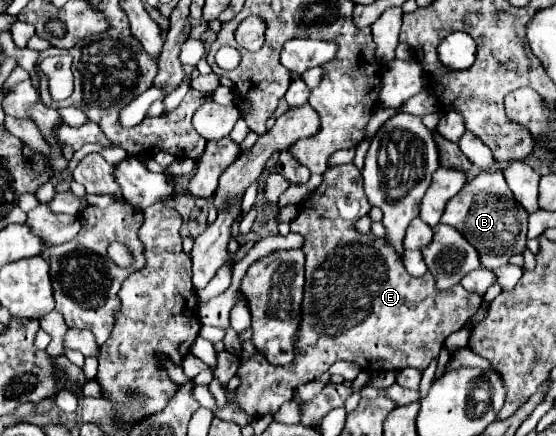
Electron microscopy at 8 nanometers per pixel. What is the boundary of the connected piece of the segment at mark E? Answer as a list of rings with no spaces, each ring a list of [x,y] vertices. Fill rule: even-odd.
[[[346,163],[346,165],[338,165],[338,167],[328,169],[328,171],[323,174],[322,185],[320,185],[304,203],[300,203],[300,207],[298,207],[298,217],[290,223],[290,231],[292,231],[292,233],[300,233],[300,235],[304,237],[302,251],[304,251],[304,255],[306,255],[306,287],[304,287],[302,325],[300,325],[300,331],[298,331],[300,341],[298,341],[298,345],[296,345],[296,359],[294,359],[290,365],[286,365],[286,367],[276,367],[276,365],[270,365],[270,363],[264,359],[264,355],[258,351],[258,353],[256,353],[254,357],[250,357],[248,361],[240,361],[240,367],[238,367],[238,373],[236,373],[236,375],[242,379],[242,385],[236,389],[236,401],[238,401],[238,405],[240,405],[248,415],[276,413],[278,407],[280,407],[282,403],[286,403],[286,401],[290,401],[290,399],[294,397],[294,389],[296,389],[298,385],[302,385],[302,383],[306,383],[306,381],[312,381],[314,377],[326,373],[328,367],[334,365],[336,361],[350,361],[350,363],[356,363],[356,365],[360,365],[360,367],[362,367],[364,371],[368,371],[368,373],[400,371],[400,369],[406,369],[406,367],[416,367],[416,369],[424,371],[424,369],[430,365],[430,361],[438,357],[440,347],[444,345],[444,339],[446,339],[450,333],[458,331],[458,329],[460,329],[460,327],[478,311],[480,301],[482,301],[480,295],[466,291],[462,285],[452,287],[452,291],[436,291],[432,273],[426,273],[424,277],[418,277],[418,279],[410,277],[410,275],[406,273],[406,269],[404,269],[400,257],[396,255],[396,251],[392,251],[392,247],[388,247],[388,241],[378,239],[376,235],[362,235],[362,233],[358,233],[358,231],[356,231],[356,221],[358,221],[360,217],[368,215],[370,209],[372,209],[372,205],[368,203],[368,199],[366,199],[366,195],[364,195],[364,189],[362,189],[362,175],[360,175],[360,169],[358,169],[354,163]],[[342,201],[354,201],[354,221],[342,215],[342,211],[340,211],[340,207],[342,207],[340,203],[342,203]]]

